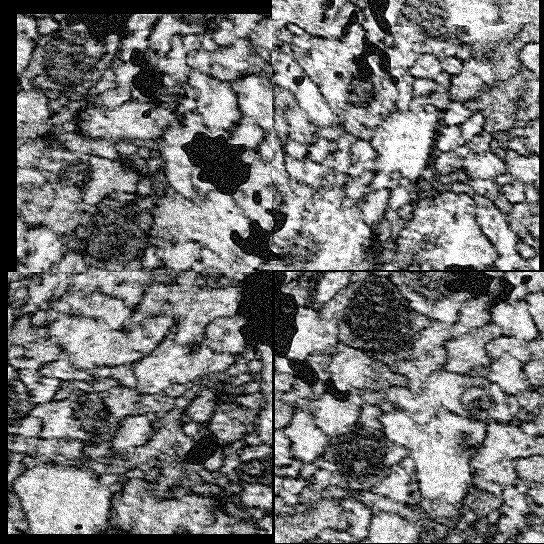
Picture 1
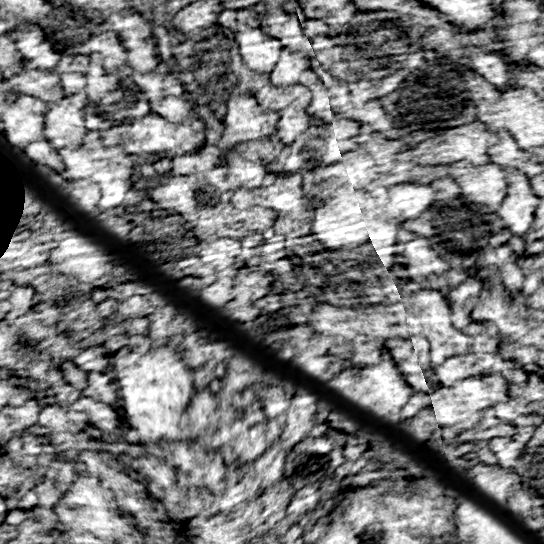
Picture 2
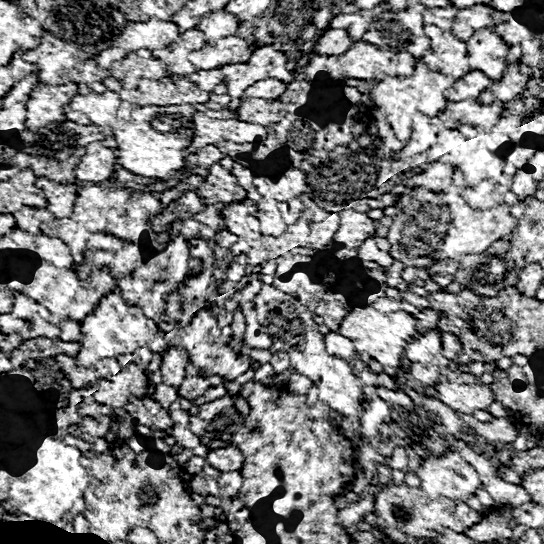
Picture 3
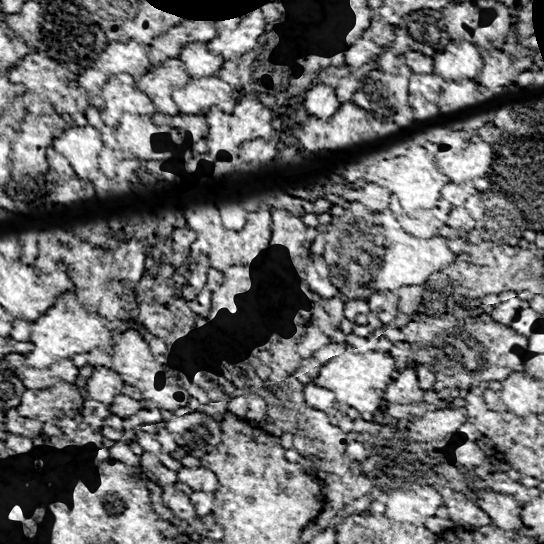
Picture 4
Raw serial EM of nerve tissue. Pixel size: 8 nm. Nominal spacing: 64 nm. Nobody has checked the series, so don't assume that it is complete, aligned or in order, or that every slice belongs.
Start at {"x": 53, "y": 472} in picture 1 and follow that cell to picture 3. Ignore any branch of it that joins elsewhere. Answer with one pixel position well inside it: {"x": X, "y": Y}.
{"x": 47, "y": 478}

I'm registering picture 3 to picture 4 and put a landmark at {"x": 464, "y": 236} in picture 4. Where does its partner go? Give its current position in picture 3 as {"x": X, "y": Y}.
{"x": 527, "y": 199}

